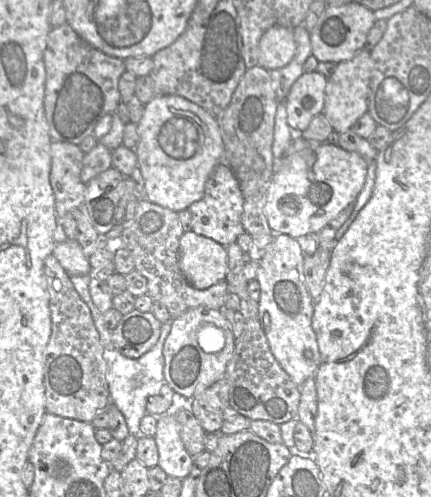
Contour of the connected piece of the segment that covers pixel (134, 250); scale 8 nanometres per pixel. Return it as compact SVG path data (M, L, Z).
M138 200L134 218L122 223L123 231L115 248L126 248L134 258L135 270L147 280L147 294L153 302L162 303L174 320L189 309L206 307L210 309L226 308L228 283L222 280L203 290L194 288L184 277L179 267L180 238L185 233L179 221L178 212L148 201Z

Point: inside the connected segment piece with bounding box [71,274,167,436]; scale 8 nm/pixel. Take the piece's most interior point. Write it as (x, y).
(131, 382)

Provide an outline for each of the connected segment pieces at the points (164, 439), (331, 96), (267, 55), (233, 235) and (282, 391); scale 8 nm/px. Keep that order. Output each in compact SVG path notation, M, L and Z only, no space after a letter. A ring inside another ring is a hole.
M171 414L158 417L154 439L158 448L158 466L167 476L184 479L189 476L193 459L180 435L180 425Z
M361 49L353 58L337 63L335 71L328 77L322 113L337 133L351 130L356 121L368 112L372 71L370 52L370 50Z
M272 26L259 41L258 65L266 70L284 67L293 59L296 48L293 28Z
M226 164L217 165L205 183L204 196L187 209L192 217L192 232L210 238L222 246L236 242L239 235L246 233L242 224L245 198L233 171Z
M245 317L242 334L235 339L234 353L224 378L228 384L229 407L250 420L267 420L281 425L297 419L300 390L273 356L258 317Z

